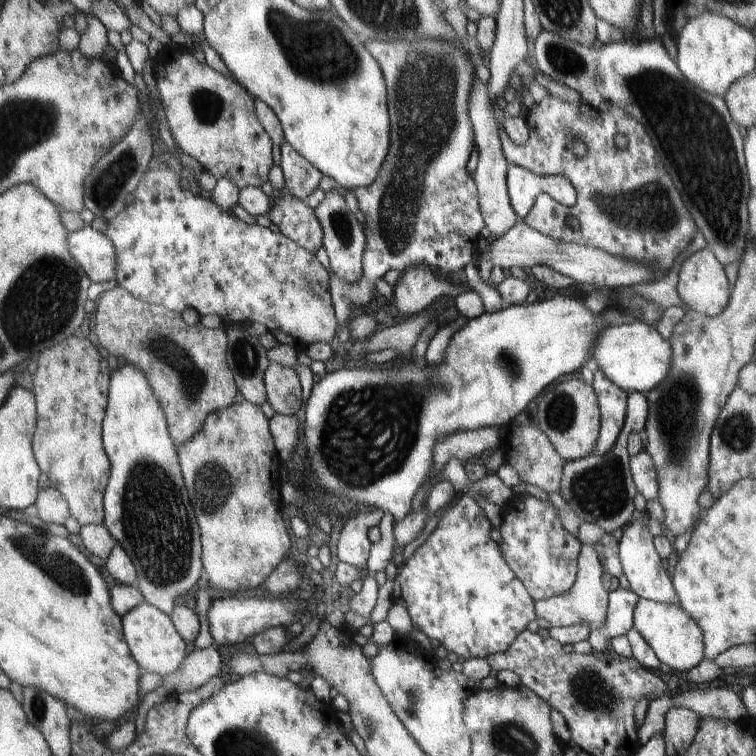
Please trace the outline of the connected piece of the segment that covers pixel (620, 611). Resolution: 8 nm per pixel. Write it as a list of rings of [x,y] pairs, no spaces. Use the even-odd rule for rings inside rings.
[[[622,588],[609,592],[606,620],[600,630],[591,630],[587,640],[594,653],[603,653],[612,638],[626,635],[633,627],[633,608],[640,598],[632,590]]]

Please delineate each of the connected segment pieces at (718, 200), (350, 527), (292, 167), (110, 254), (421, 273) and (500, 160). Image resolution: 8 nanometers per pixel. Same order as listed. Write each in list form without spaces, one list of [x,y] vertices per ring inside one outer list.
[[[542,30],[534,40],[534,47],[533,56],[540,71],[557,83],[566,84],[572,90],[576,90],[582,102],[594,109],[597,109],[600,102],[608,102],[621,108],[644,126],[653,141],[654,148],[658,148],[658,156],[666,172],[670,174],[678,192],[682,194],[686,208],[690,208],[697,229],[706,239],[706,248],[716,256],[716,260],[724,268],[740,262],[752,240],[748,216],[749,178],[744,156],[744,138],[740,133],[739,124],[732,120],[723,97],[704,92],[688,82],[658,40],[650,42],[640,40],[636,44],[627,38],[622,42],[607,44],[602,50],[596,50],[595,47],[588,48]]]
[[[380,508],[363,509],[358,515],[344,524],[337,545],[337,556],[340,561],[352,564],[354,568],[366,572],[368,553],[372,543],[368,538],[368,530],[378,527],[384,512]]]
[[[282,144],[281,164],[285,189],[298,200],[307,202],[308,196],[318,188],[323,174],[306,158],[298,154],[290,144]]]
[[[84,225],[78,232],[68,233],[68,250],[72,258],[82,266],[94,284],[116,281],[116,248],[105,233],[94,229],[92,225]]]
[[[425,265],[412,266],[401,273],[394,287],[394,304],[405,317],[426,310],[448,293],[449,284],[438,280]]]
[[[474,76],[472,90],[470,90],[470,96],[468,96],[468,116],[470,116],[470,122],[472,122],[472,128],[474,129],[474,148],[479,158],[474,174],[478,192],[478,202],[485,225],[488,226],[492,237],[495,237],[506,234],[520,219],[510,204],[507,191],[506,176],[509,162],[504,156],[500,142],[500,134],[498,134],[501,129],[500,115],[496,107],[493,106],[493,102],[490,101],[486,85],[487,84],[480,82],[480,80]]]

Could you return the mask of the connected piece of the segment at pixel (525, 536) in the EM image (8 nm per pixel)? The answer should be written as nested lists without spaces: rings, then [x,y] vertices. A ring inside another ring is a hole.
[[[529,494],[513,496],[510,504],[502,511],[502,526],[499,530],[502,540],[498,542],[498,548],[532,600],[560,597],[574,586],[581,542],[564,529],[554,504]]]

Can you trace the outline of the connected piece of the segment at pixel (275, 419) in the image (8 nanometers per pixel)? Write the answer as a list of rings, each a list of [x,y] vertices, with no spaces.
[[[275,413],[269,419],[269,429],[282,464],[294,455],[298,445],[299,422],[296,415],[282,415]]]

